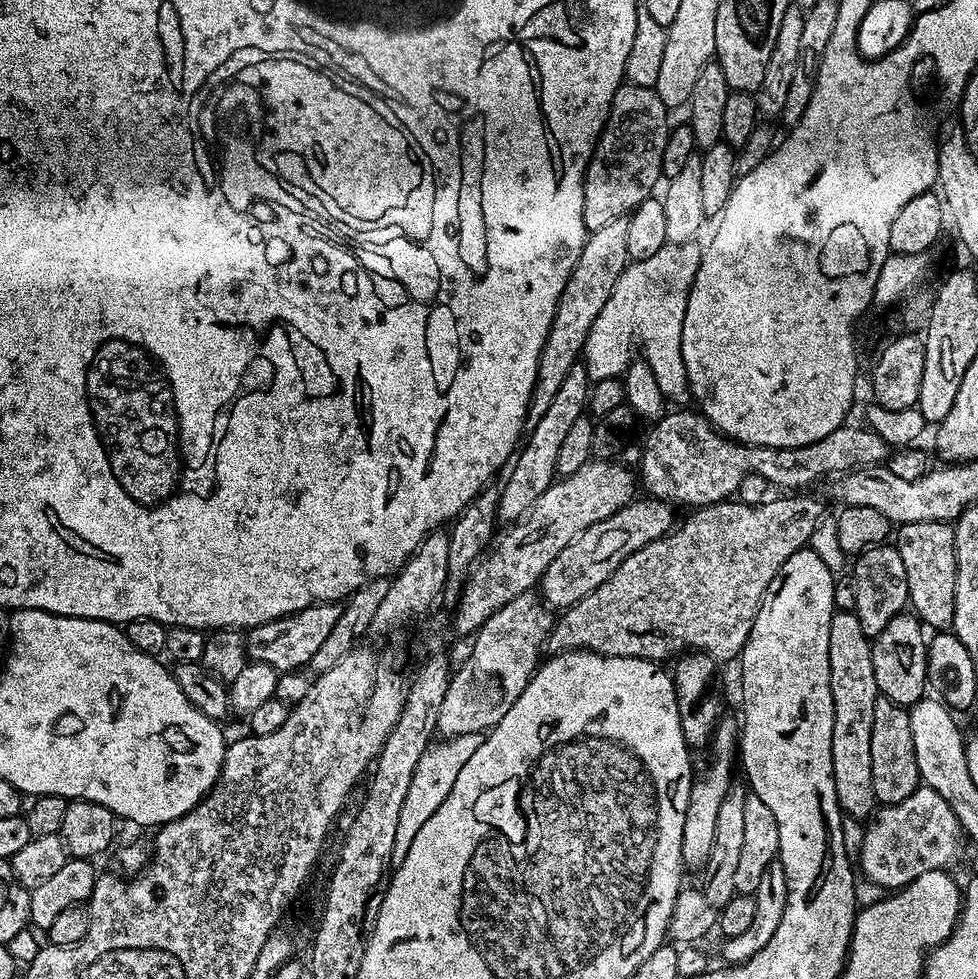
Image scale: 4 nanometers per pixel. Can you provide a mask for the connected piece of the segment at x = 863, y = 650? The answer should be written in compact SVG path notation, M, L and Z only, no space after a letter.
M836 610L832 613L830 690L834 706L832 773L840 811L848 818L868 818L878 804L870 778L870 730L874 726L874 702L878 693L874 682L872 640L862 630L862 622L858 622L855 612Z

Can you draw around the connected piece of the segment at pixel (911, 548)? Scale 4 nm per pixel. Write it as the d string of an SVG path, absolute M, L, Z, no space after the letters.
M942 522L901 524L894 532L894 547L898 550L898 554L902 554L902 566L906 569L908 604L911 611L929 629L951 629L954 618L954 582L956 581L955 527L951 523L943 524Z

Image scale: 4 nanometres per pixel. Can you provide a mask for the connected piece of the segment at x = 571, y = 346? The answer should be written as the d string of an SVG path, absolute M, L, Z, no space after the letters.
M628 217L617 218L615 222L602 226L601 229L589 233L585 239L582 253L571 271L570 278L559 296L555 308L554 322L550 322L550 334L542 346L542 354L538 358L538 374L534 378L534 390L528 403L528 417L524 420L525 429L538 426L538 418L546 414L566 374L584 355L586 334L590 334L590 326L598 318L603 304L610 298L618 278L629 266L628 251L626 250L626 234L630 231Z

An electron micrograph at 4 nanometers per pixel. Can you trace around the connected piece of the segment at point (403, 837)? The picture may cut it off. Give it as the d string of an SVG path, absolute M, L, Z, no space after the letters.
M479 732L440 738L424 751L422 758L418 758L418 770L414 770L410 791L406 793L406 802L402 802L402 814L398 814L398 830L394 834L394 854L390 854L393 869L406 862L406 854L410 854L410 842L414 842L418 830L422 830L422 826L430 822L434 810L438 810L438 806L446 802L446 794L454 790L458 770L462 770L462 766L470 762L470 754L478 750L481 739Z

